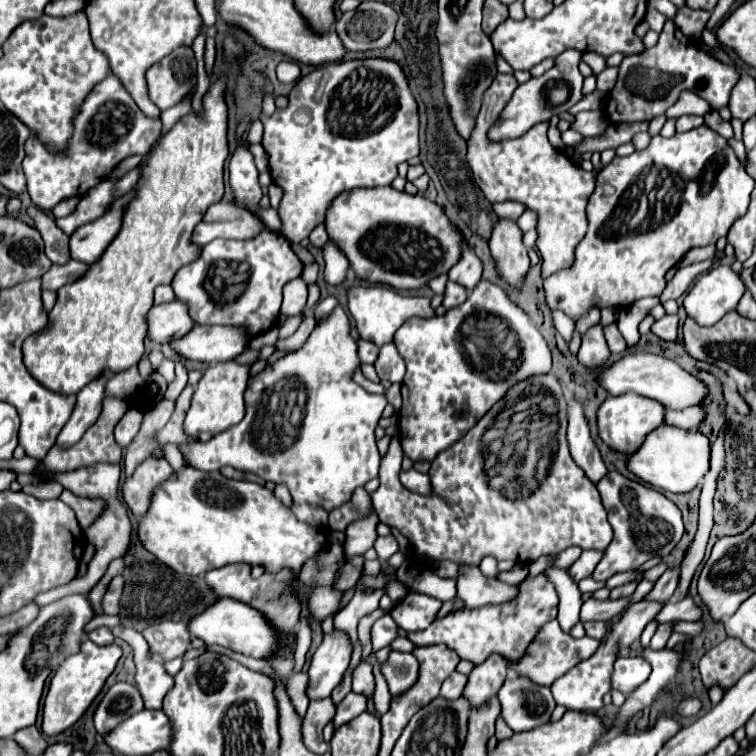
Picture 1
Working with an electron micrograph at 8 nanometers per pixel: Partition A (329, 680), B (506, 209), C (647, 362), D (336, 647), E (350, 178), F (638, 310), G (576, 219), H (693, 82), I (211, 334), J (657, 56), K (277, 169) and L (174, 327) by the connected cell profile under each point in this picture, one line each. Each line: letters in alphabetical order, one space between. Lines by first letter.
A D
B
C
E K
F
G
H J
I
L

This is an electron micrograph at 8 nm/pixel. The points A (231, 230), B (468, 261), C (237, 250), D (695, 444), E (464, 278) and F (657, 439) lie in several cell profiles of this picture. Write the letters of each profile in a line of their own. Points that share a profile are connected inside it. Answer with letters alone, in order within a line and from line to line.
A
B E
C
D F

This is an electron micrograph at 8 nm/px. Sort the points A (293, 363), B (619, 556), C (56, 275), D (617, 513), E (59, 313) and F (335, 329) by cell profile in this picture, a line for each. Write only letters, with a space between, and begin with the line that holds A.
A F
B D
C
E

